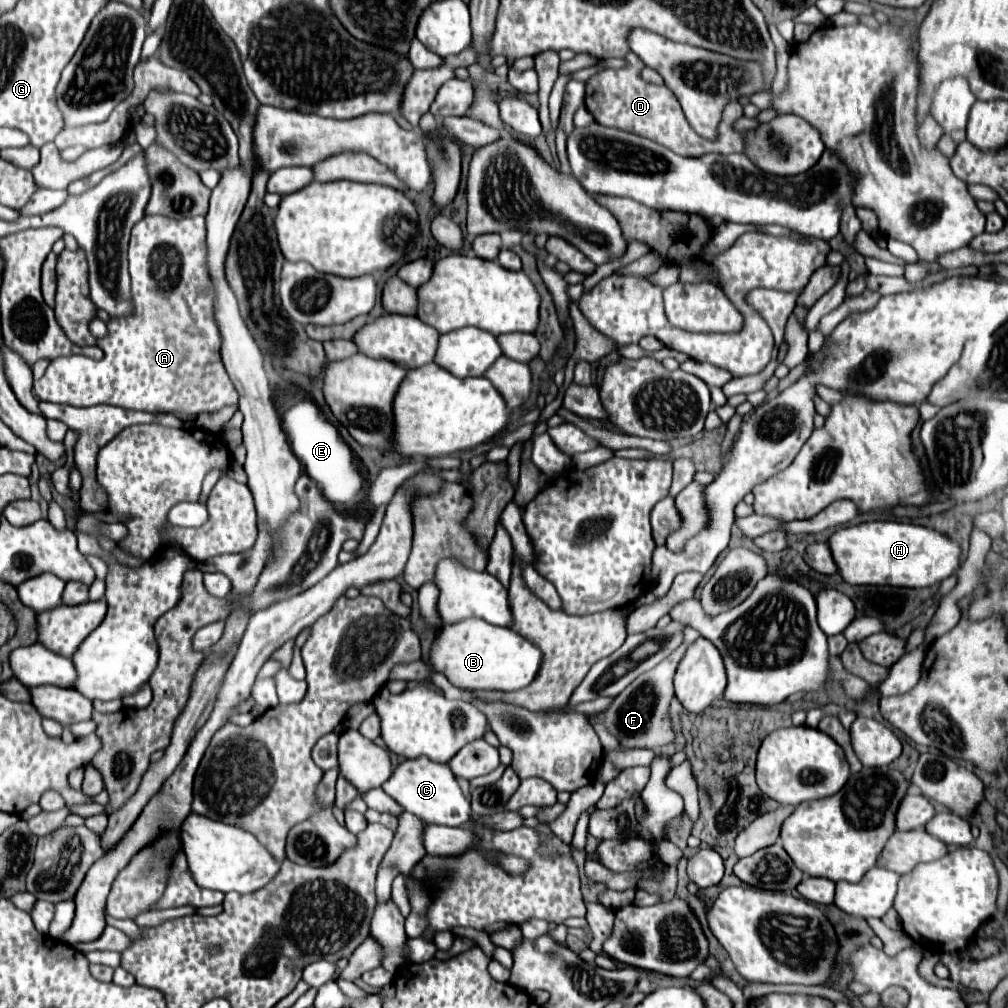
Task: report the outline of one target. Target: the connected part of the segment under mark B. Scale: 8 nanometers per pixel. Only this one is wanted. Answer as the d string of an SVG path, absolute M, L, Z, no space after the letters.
M484 620L458 622L456 626L444 626L444 638L432 644L430 660L436 672L442 672L454 686L472 690L522 690L540 672L542 652L536 644L510 628L492 626Z

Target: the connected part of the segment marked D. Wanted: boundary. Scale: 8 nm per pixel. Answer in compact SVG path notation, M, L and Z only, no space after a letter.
M628 52L624 56L624 62L626 62L624 68L602 70L586 82L586 108L590 110L596 122L600 122L602 126L622 128L626 132L634 132L644 138L650 138L680 156L704 156L710 152L718 152L718 154L742 152L740 134L732 130L734 120L738 120L744 114L743 107L738 101L730 101L724 106L716 140L702 138L688 124L672 90L668 90L666 86L654 86L640 76L644 62L634 52Z

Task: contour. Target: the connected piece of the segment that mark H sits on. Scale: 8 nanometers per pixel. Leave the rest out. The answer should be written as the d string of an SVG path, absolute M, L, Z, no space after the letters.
M864 522L850 528L840 528L828 540L832 546L832 554L836 554L836 566L840 574L844 574L846 582L852 584L878 584L878 586L902 586L902 588L926 588L932 584L940 584L944 578L952 576L962 558L962 550L954 538L942 534L934 528L908 524L908 522Z

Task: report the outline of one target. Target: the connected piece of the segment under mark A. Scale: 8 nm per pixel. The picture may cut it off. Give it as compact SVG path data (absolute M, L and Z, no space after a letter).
M144 216L130 238L128 262L132 278L132 312L128 316L110 316L108 334L96 340L104 350L100 362L80 354L60 356L50 362L44 376L34 382L40 400L68 406L110 404L126 410L170 412L198 416L200 412L216 412L224 406L236 406L238 394L220 360L220 332L212 314L212 284L204 266L206 226L202 216L194 218L160 218Z

